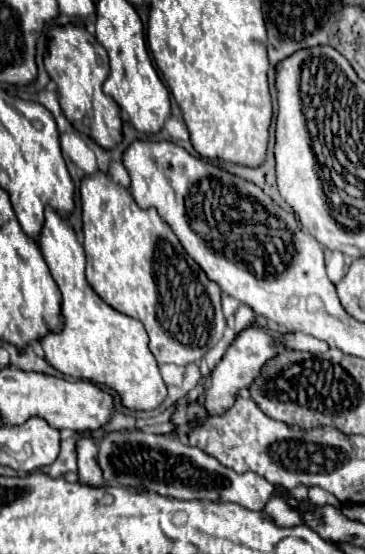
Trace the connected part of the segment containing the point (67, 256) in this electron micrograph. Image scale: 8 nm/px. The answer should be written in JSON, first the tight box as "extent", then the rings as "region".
{"extent":[38,208,166,410],"region":[[[46,208],[46,222],[38,238],[42,256],[58,282],[62,292],[62,316],[64,328],[60,334],[48,334],[42,338],[46,360],[66,376],[88,380],[98,386],[110,388],[118,394],[120,404],[128,410],[154,410],[166,398],[166,384],[160,376],[158,362],[148,348],[148,334],[140,320],[134,320],[106,302],[86,282],[84,248],[78,242],[70,224]]]}

